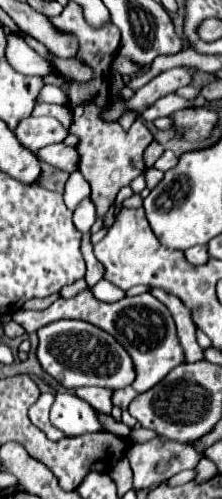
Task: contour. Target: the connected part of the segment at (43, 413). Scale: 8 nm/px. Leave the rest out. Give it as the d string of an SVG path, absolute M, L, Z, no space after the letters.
M42 393L38 403L34 403L30 407L30 421L40 427L52 441L58 441L64 437L64 433L60 433L60 429L56 429L52 423L50 423L50 407L52 407L52 401L54 401L54 393Z

